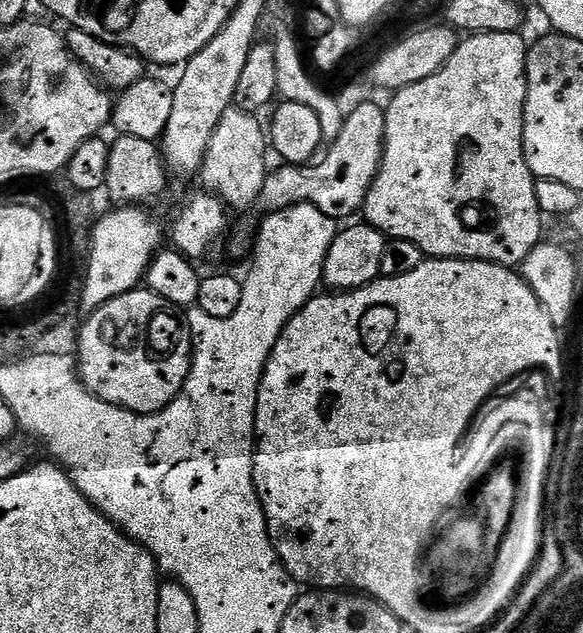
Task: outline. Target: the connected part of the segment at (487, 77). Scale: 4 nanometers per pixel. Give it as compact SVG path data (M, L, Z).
M488 32L487 34L471 33L459 41L456 52L452 52L442 70L428 80L420 80L420 84L412 84L408 88L397 91L385 107L386 123L384 124L384 140L382 162L378 174L368 188L366 202L361 213L366 214L365 221L386 235L387 239L399 238L405 242L416 244L423 255L430 258L475 258L478 262L495 262L497 266L521 267L522 261L543 241L543 215L536 204L536 181L534 173L524 160L522 137L524 136L524 104L526 103L526 52L528 42L522 39L521 33Z

